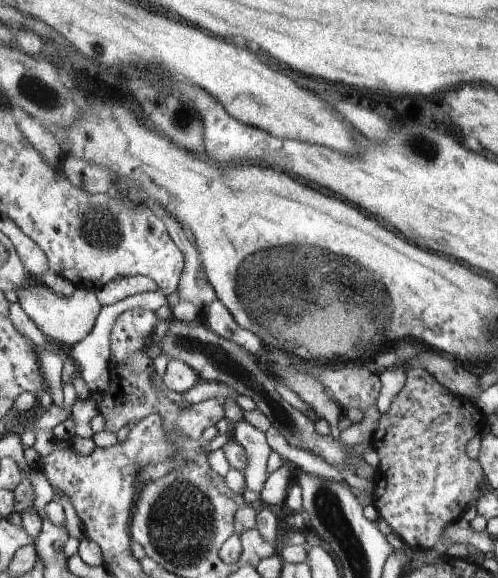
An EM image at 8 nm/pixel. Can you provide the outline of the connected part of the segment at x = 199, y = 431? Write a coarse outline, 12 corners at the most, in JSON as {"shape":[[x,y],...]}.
{"shape":[[218,398],[183,404],[179,433],[202,439],[226,410]]}

